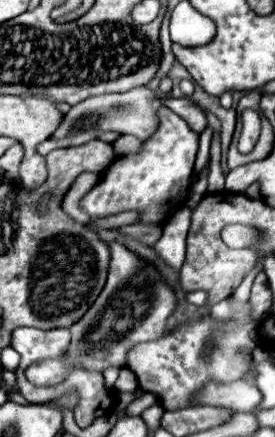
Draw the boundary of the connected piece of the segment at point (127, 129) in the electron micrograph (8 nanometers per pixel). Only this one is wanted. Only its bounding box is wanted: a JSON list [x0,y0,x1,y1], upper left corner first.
[38,87,162,157]

